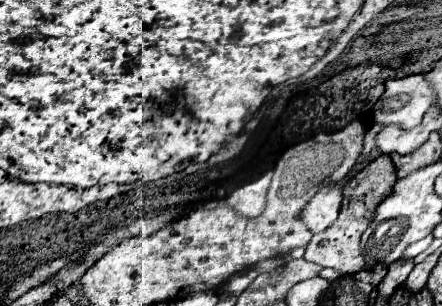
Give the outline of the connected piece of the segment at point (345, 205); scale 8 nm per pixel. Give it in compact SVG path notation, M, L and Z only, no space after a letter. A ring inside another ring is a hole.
M390 156L376 158L374 162L366 164L356 176L346 180L346 184L342 186L344 200L342 200L342 210L340 210L338 220L328 230L324 230L322 234L312 236L310 244L306 246L304 258L308 262L334 268L342 274L352 274L352 272L362 270L366 266L366 262L360 254L360 236L368 228L368 224L374 220L378 204L392 192L392 184L396 184L396 180L398 180L396 168L392 166Z

